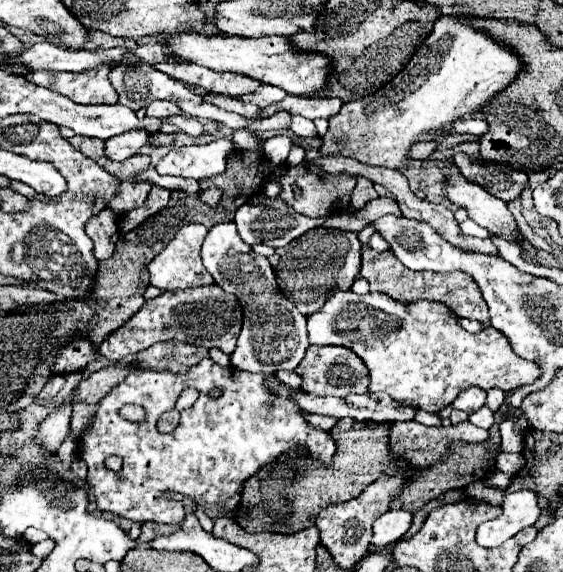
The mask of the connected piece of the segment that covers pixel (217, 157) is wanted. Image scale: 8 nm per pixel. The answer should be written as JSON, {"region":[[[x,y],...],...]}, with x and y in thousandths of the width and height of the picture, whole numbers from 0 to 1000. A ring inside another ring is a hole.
{"region":[[[387,241],[366,255],[309,255],[277,290],[281,304],[369,311],[401,297],[401,273],[416,259],[412,245]]]}

